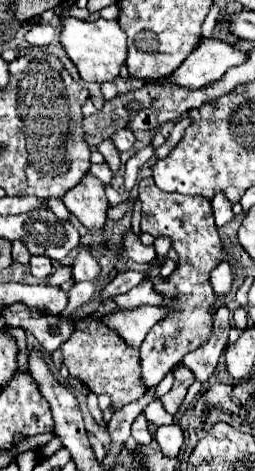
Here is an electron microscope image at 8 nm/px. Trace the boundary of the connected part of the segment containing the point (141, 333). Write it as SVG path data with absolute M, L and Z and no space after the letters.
M141 306L135 310L125 310L121 308L115 314L109 314L103 318L103 322L117 330L119 336L133 348L139 348L141 342L145 340L147 332L153 328L153 324L157 324L163 316L167 314L167 308L159 308L159 306Z

